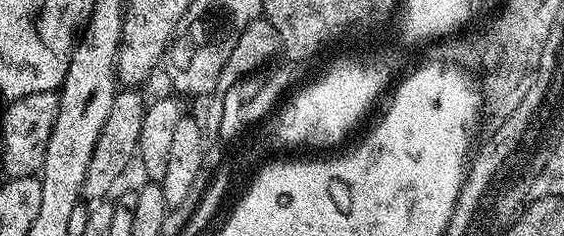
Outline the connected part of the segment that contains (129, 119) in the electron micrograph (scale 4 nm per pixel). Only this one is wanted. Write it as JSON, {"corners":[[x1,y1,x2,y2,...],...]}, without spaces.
{"corners":[[127,86,116,91,113,107,109,109,109,118,105,118,105,126,101,126,101,134,97,138,97,146,93,150,93,158,89,158,89,170,85,170,82,199,94,202,110,197,111,187,127,172,127,167,136,163,139,155,139,139,141,138,141,118,145,118,147,104,143,100,142,91]]}

